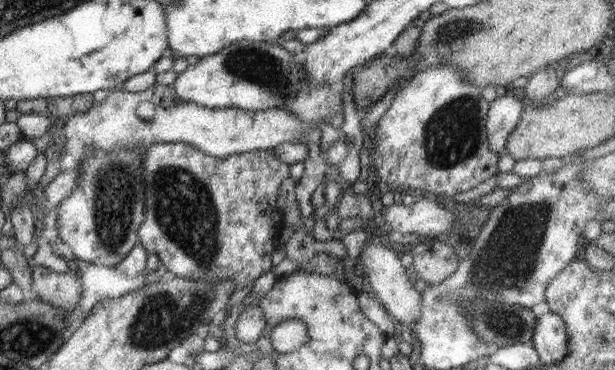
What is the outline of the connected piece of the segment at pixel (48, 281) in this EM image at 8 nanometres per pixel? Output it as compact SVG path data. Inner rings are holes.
M43 265L33 267L31 272L34 300L52 304L68 314L81 300L81 280L75 272L59 273Z

